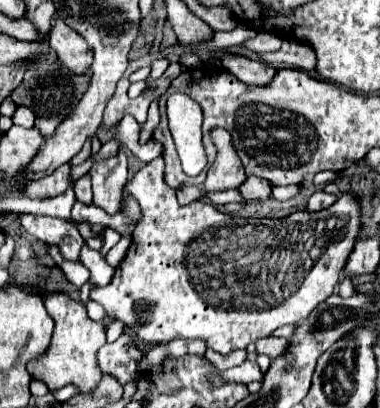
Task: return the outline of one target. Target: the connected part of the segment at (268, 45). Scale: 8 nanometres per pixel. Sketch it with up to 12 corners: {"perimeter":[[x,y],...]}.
{"perimeter":[[263,31],[247,39],[243,47],[261,55],[277,51],[281,37]]}

